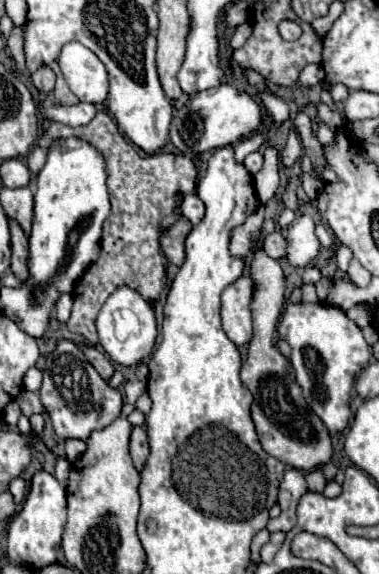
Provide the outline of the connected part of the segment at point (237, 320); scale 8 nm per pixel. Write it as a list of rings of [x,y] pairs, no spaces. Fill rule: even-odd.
[[[243,274],[221,294],[223,330],[237,346],[247,344],[253,336],[253,318],[251,318],[253,290],[255,282],[251,274]]]

